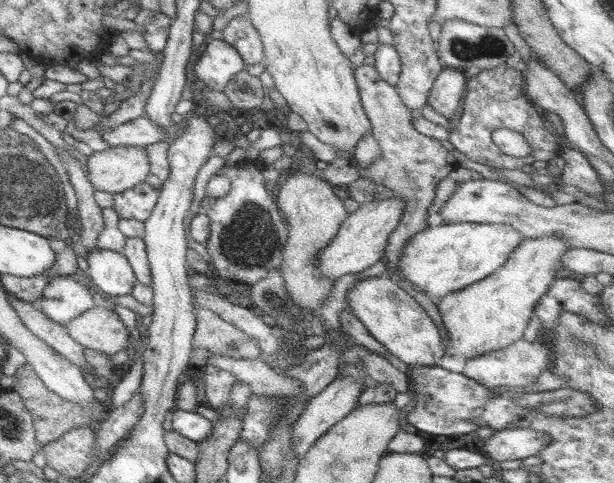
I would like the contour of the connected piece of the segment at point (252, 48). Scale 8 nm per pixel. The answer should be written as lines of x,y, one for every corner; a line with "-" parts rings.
237,17
230,21
222,32
222,41
237,51
246,66
261,63
264,56
263,45
250,23

